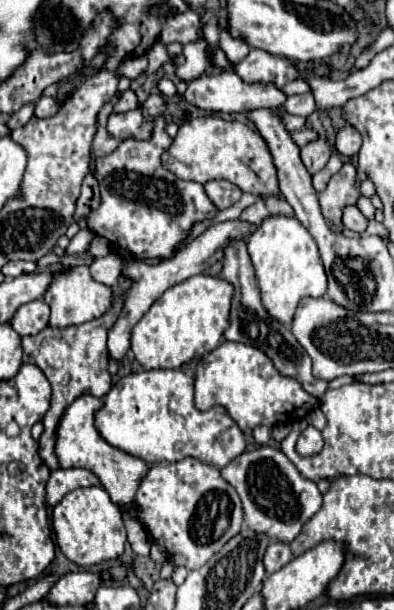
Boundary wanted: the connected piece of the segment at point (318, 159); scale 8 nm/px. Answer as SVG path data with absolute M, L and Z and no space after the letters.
M317 137L315 141L307 143L301 149L301 159L303 159L303 163L311 175L321 171L327 165L329 157L331 157L331 145L325 137Z

